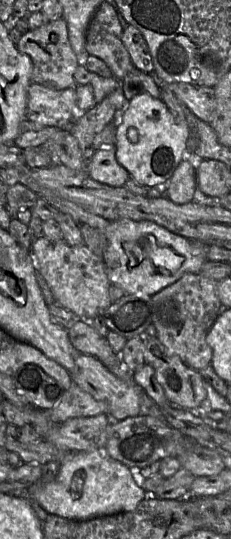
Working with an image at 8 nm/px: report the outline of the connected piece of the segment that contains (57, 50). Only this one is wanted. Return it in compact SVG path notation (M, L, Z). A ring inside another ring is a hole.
M63 18L49 21L47 24L22 34L16 49L27 54L32 61L31 81L39 84L49 85L57 89L72 88L77 86L74 72L82 59L75 54L68 37L68 28Z

